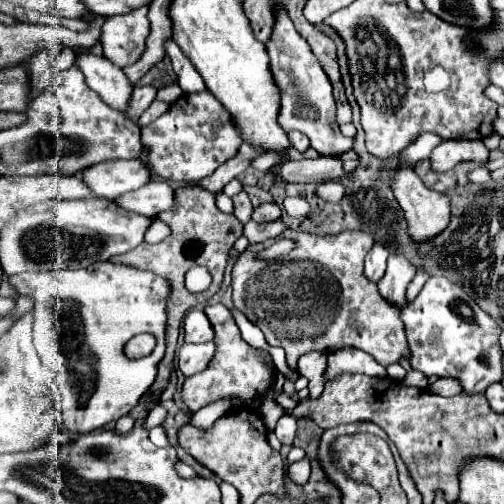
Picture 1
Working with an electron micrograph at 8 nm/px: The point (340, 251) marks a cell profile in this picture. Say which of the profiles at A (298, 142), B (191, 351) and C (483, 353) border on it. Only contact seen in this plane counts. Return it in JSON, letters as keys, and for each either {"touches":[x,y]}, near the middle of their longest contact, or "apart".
{"A":"apart","B":"apart","C":{"touches":[405,333]}}

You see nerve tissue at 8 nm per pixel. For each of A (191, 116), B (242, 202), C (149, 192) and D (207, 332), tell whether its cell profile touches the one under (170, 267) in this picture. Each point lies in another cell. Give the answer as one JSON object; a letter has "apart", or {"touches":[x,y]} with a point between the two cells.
{"A":{"touches":[187,183]},"B":{"touches":[237,219]},"C":{"touches":[174,206]},"D":{"touches":[185,316]}}

